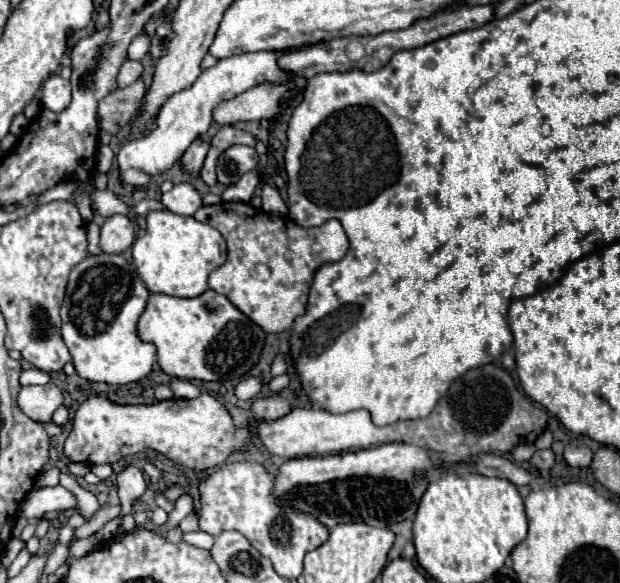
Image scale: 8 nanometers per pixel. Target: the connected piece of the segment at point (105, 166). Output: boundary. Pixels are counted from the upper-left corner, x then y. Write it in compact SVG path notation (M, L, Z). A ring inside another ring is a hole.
M101 146L97 152L97 174L109 174L113 168L115 154L109 150L109 146Z

